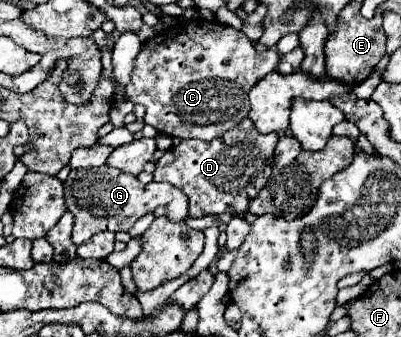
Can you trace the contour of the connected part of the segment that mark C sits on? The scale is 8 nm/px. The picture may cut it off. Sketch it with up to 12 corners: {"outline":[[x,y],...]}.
{"outline":[[216,21],[142,43],[128,99],[156,131],[212,141],[276,69]]}

